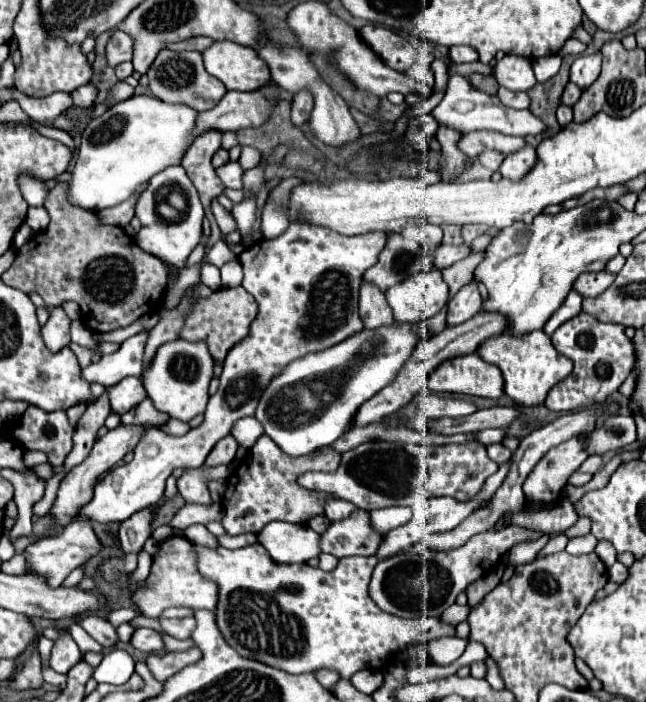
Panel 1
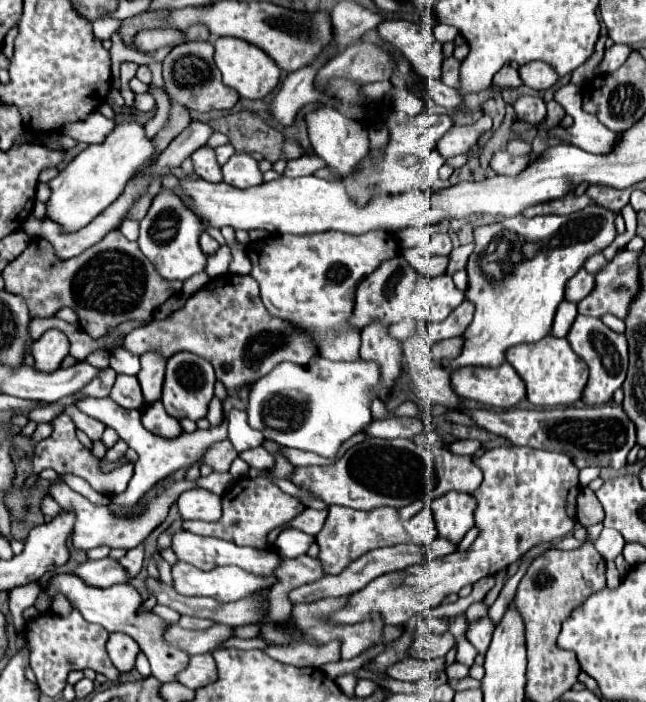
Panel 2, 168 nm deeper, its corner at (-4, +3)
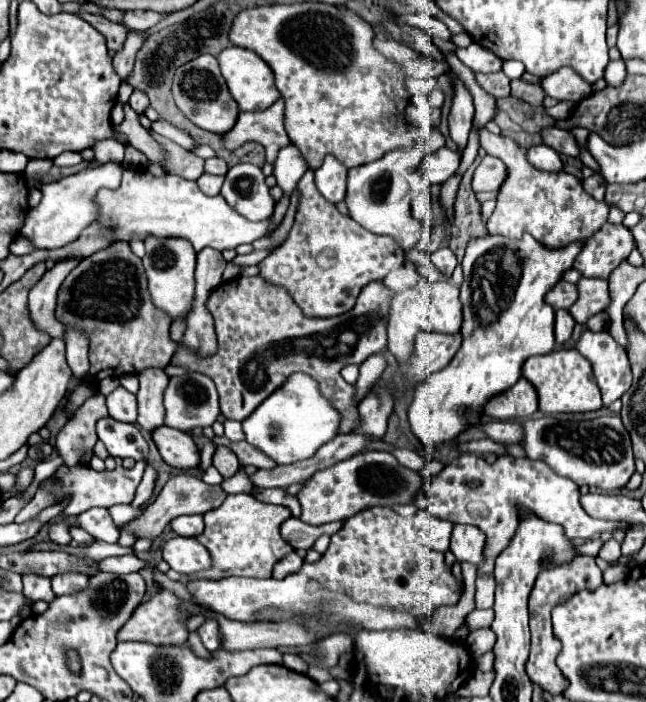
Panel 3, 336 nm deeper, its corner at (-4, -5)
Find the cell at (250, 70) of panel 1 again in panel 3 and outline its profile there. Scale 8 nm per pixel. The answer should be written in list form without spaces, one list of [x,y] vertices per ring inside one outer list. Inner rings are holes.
[[[229,45],[219,53],[217,61],[221,67],[221,75],[225,77],[225,83],[229,87],[229,93],[233,95],[241,111],[263,111],[271,103],[275,103],[277,97],[281,97],[275,87],[275,77],[273,77],[271,67],[253,51]]]

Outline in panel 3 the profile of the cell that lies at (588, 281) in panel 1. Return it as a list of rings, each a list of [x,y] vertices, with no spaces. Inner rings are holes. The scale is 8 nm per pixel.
[[[561,281],[557,283],[557,287],[553,287],[553,291],[549,291],[547,303],[551,303],[555,309],[569,309],[577,301],[577,297],[577,285]]]

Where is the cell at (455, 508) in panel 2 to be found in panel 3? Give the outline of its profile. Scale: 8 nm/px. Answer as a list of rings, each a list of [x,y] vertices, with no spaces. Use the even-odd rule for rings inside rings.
[[[459,523],[453,525],[449,551],[457,557],[457,561],[471,561],[473,565],[479,565],[483,559],[483,545],[485,535],[479,527]]]

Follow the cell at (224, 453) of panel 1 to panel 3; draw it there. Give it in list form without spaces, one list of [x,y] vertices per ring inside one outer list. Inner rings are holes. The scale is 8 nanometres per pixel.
[[[217,447],[213,455],[213,467],[217,467],[223,479],[229,479],[239,469],[239,459],[229,447]]]

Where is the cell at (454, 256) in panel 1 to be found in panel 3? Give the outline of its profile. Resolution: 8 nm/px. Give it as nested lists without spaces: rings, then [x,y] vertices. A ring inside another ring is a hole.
[[[407,261],[407,263],[403,263],[401,267],[393,269],[393,271],[383,279],[383,283],[387,283],[393,291],[405,291],[405,287],[407,287],[407,289],[417,287],[419,279],[421,279],[421,273],[417,271],[415,263]]]

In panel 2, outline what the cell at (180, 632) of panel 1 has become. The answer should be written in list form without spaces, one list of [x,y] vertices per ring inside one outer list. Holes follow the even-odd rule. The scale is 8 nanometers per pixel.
[[[183,615],[183,617],[179,619],[177,625],[185,627],[185,629],[209,629],[209,627],[213,625],[213,621],[211,621],[211,619],[201,619],[201,617],[189,617],[189,615]]]

